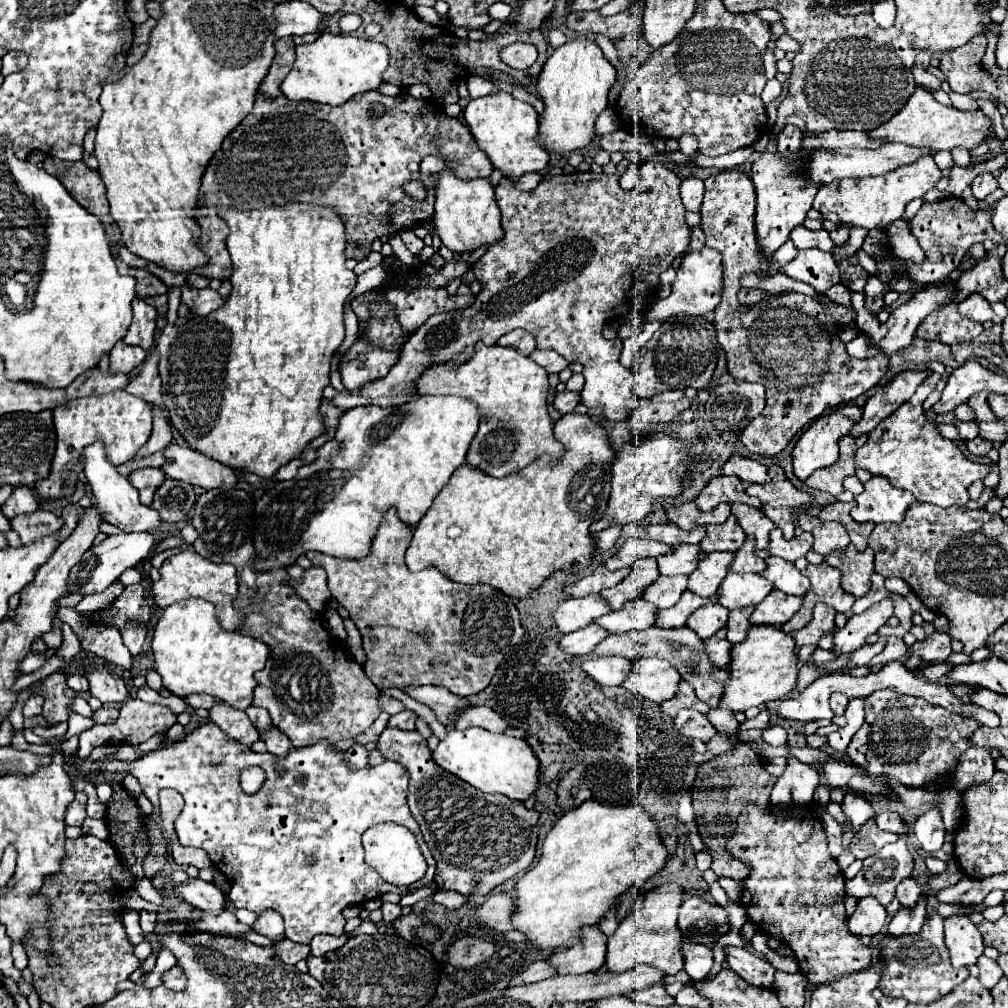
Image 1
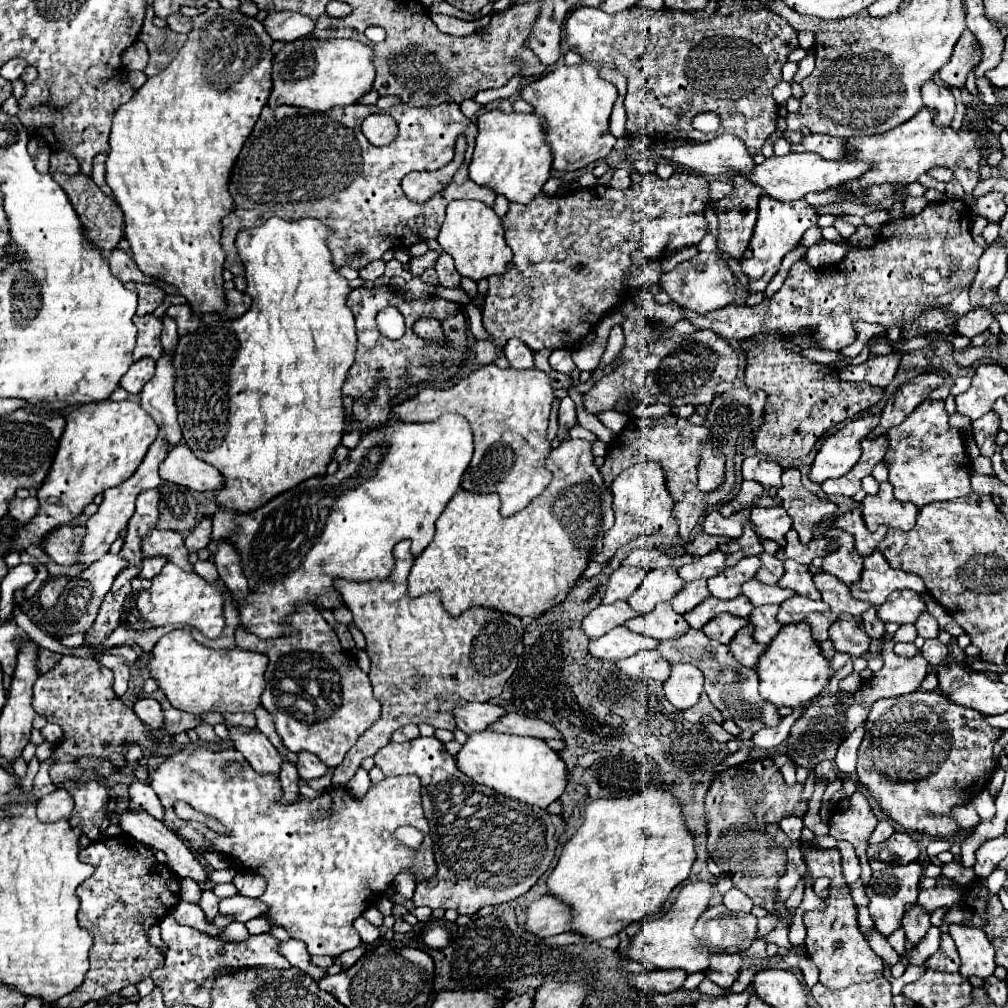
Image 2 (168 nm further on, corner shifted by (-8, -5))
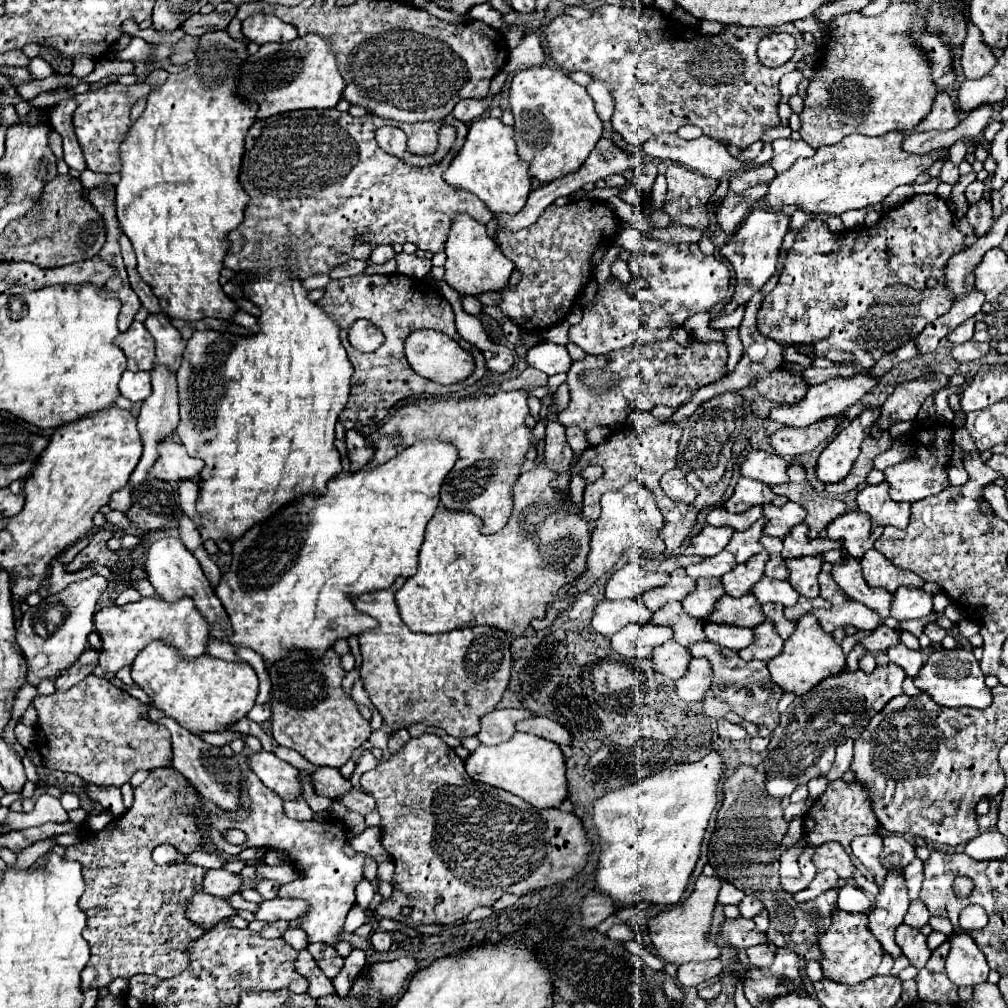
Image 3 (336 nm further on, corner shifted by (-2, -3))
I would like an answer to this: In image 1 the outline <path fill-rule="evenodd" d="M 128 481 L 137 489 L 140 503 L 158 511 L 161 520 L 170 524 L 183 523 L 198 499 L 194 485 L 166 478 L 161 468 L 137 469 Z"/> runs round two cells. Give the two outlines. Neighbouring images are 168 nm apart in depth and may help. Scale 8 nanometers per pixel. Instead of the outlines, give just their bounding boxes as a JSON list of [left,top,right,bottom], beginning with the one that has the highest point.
[[128,468,166,507],[150,478,198,524]]

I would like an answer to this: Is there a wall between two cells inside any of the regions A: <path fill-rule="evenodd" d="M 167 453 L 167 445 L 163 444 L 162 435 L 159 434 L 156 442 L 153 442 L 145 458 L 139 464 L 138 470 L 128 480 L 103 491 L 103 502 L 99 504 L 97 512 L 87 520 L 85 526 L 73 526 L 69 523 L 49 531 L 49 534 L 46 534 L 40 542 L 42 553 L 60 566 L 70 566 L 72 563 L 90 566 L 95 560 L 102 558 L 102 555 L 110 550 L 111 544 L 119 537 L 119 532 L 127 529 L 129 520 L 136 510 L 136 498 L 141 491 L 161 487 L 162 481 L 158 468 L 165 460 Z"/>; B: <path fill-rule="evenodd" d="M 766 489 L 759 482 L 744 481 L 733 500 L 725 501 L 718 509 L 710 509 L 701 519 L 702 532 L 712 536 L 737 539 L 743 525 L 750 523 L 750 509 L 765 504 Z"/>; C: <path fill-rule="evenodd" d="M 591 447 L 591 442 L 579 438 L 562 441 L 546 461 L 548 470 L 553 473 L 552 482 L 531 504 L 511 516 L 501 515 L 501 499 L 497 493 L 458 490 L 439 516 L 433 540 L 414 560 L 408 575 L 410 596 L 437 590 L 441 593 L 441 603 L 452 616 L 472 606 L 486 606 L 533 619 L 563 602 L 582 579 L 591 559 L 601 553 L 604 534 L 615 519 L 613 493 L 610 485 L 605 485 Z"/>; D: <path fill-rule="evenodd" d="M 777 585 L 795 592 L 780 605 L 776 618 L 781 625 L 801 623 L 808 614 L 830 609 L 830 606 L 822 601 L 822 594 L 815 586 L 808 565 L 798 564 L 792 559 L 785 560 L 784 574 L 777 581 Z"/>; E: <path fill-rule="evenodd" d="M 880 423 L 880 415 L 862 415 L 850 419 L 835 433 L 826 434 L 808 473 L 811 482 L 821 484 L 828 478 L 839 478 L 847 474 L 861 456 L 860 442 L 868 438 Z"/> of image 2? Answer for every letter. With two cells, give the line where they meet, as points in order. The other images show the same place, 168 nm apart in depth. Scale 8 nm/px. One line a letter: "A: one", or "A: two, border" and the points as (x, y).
A: two, border (84, 526), (85, 532), (77, 547), (73, 563)
B: two, border (718, 509), (721, 514), (726, 516), (738, 509), (749, 509)
C: one
D: two, border (795, 593), (808, 597), (821, 601)
E: one

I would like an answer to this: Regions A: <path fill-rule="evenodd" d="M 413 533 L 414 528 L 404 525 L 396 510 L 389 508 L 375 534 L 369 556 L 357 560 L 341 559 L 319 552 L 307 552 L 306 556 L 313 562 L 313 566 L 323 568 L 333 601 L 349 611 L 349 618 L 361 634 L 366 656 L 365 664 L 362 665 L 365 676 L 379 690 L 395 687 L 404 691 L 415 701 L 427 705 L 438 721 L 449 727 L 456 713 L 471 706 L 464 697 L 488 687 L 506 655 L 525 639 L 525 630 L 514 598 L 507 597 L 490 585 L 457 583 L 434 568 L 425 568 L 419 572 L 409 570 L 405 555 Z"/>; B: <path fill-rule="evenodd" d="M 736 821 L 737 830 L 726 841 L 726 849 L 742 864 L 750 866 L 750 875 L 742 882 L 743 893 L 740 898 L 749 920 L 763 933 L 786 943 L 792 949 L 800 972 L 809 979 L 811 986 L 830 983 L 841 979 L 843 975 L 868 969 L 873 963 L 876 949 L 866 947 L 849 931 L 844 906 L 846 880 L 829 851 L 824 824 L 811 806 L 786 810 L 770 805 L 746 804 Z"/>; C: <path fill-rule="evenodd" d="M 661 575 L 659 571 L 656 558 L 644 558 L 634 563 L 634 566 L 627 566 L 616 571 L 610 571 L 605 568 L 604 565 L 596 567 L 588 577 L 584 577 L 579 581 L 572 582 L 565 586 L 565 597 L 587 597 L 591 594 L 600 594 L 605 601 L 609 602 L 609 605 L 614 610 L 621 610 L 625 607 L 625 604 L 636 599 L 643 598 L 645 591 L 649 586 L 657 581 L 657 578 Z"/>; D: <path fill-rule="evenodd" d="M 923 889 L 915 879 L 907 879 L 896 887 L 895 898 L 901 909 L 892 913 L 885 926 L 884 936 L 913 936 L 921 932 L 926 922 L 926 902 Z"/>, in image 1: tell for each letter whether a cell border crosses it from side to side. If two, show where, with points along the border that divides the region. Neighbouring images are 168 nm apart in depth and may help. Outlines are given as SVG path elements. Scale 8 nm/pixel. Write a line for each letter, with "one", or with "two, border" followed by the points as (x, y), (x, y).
A: two, border (403, 690), (407, 687), (431, 684), (443, 686), (450, 692), (458, 694), (463, 698)
B: one
C: two, border (632, 566), (627, 576), (609, 586), (600, 594)
D: two, border (922, 896), (911, 908), (901, 908)

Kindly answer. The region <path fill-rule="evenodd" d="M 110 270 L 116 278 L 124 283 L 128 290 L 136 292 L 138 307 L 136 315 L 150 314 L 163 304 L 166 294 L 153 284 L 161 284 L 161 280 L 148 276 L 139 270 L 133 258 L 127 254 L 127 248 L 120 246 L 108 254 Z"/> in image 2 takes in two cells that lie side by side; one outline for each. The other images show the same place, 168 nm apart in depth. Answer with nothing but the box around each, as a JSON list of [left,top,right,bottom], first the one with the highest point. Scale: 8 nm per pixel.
[[108,246,161,285],[124,282,166,315]]

